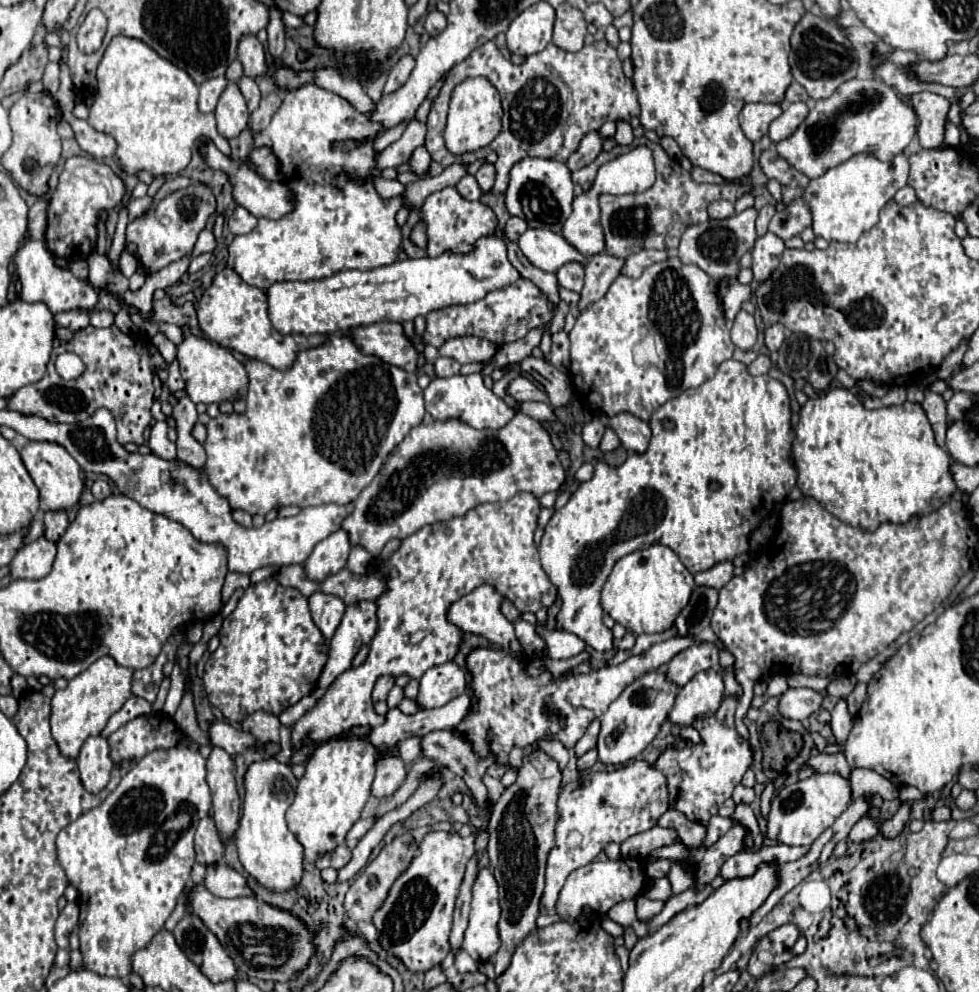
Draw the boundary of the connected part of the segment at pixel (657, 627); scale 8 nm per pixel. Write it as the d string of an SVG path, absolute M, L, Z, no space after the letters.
M662 544L636 550L616 562L602 588L602 608L634 636L656 634L674 626L676 616L688 604L694 590L694 578L680 562L678 554Z

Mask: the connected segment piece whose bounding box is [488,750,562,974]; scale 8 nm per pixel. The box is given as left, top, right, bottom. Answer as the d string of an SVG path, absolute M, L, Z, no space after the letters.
M534 750L532 756L524 758L522 770L518 772L516 784L504 790L500 800L492 806L488 822L488 856L492 864L494 878L500 892L500 950L494 954L492 962L496 974L502 974L508 964L516 944L536 928L536 918L540 912L540 898L544 892L544 868L548 852L554 846L554 824L556 824L556 800L560 788L562 772L554 758L546 756L542 750Z

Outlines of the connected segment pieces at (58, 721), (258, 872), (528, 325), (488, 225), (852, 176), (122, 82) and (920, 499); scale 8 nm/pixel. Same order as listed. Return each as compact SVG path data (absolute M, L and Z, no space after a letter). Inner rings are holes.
M110 656L96 660L88 670L68 680L68 688L56 690L52 696L52 738L56 740L60 752L66 758L76 760L80 746L88 736L98 736L106 726L108 718L122 708L122 704L130 698L130 680L132 670L118 666Z
M274 758L254 762L246 772L246 800L236 830L236 850L244 870L256 878L256 882L272 892L284 892L300 884L304 874L304 848L296 834L288 830L286 810L294 802L296 778L290 766L276 762Z
M520 278L518 282L494 290L486 294L486 298L474 302L474 304L464 304L464 306L448 306L442 310L434 310L426 316L426 332L424 332L424 342L440 348L446 340L456 338L456 336L478 336L478 338L488 338L490 342L502 346L506 342L514 342L528 334L528 330L540 328L550 318L554 316L554 306L544 298L542 290L528 282L526 278Z
M444 188L430 194L420 210L410 210L406 224L402 226L402 252L408 258L422 258L422 256L440 256L444 252L454 254L468 254L474 250L474 244L482 236L492 236L496 232L498 220L490 206L482 202L470 202L458 194L456 188ZM416 220L424 220L428 226L428 248L420 250L408 242L408 234L412 232Z
M854 154L824 176L810 180L804 198L812 210L814 234L826 240L856 242L862 232L870 230L878 222L878 212L888 200L892 200L896 190L906 186L908 170L910 166L904 154L898 154L888 162L882 162L872 154Z
M122 34L112 38L98 64L96 78L98 78L98 92L94 104L90 106L88 124L116 138L118 162L128 174L138 174L140 170L148 170L154 176L180 174L188 166L192 146L200 136L209 136L223 154L226 156L231 154L228 141L217 131L214 114L202 114L198 110L198 86L188 76L188 72L180 70L176 64L168 62L166 58L160 58L156 50L140 42L138 38L128 38Z
M830 388L826 394L820 394L820 398L810 398L802 406L792 456L798 468L798 488L802 494L816 498L830 514L864 532L874 532L884 522L906 524L914 516L930 514L934 508L944 506L944 502L956 494L950 472L952 458L936 444L922 406L912 402L866 410L848 388Z

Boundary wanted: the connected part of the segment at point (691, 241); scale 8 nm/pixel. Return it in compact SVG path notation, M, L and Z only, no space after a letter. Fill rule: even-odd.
M748 208L742 214L736 214L736 216L726 218L726 220L708 220L704 224L690 226L686 240L684 240L684 234L680 238L680 246L678 246L680 260L684 264L700 266L710 278L714 278L718 282L718 286L720 286L720 304L722 304L726 320L734 320L734 316L740 312L742 304L752 298L752 288L748 284L738 282L738 272L740 272L742 254L748 252L754 246L754 240L756 240L756 230L754 230L756 216L758 216L758 212L754 208ZM684 248L688 252L696 250L700 254L684 254Z

